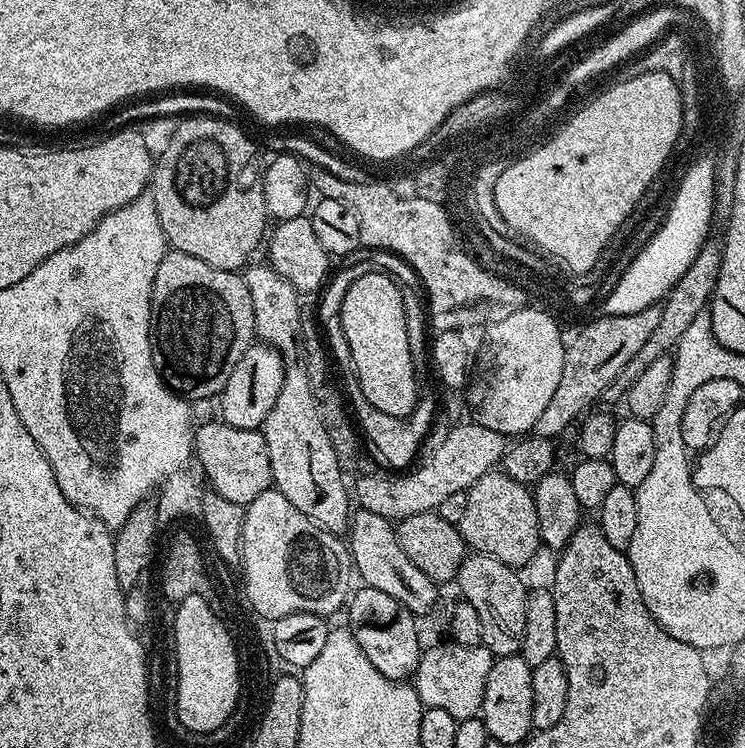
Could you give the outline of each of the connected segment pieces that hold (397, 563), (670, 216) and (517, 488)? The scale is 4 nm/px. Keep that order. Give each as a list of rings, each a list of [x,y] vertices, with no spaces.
[[[360,508],[353,511],[346,533],[346,543],[350,553],[354,572],[361,576],[363,583],[374,590],[382,590],[390,594],[390,598],[398,598],[402,606],[406,606],[413,614],[428,612],[436,604],[437,581],[431,580],[406,554],[402,554],[400,542],[396,538],[395,527],[390,526],[382,514],[370,514],[370,510]]]
[[[704,152],[691,162],[679,184],[677,182],[671,206],[668,207],[662,226],[652,235],[650,242],[642,246],[638,258],[634,258],[634,262],[630,262],[630,266],[624,271],[623,312],[638,314],[638,310],[659,305],[684,276],[684,272],[690,268],[690,264],[694,262],[698,252],[711,235],[710,230],[714,226],[713,206],[717,191],[716,156],[712,152]]]
[[[493,470],[482,474],[478,482],[474,482],[468,489],[466,498],[466,514],[462,514],[459,522],[460,536],[465,545],[473,553],[484,553],[493,556],[500,562],[504,562],[512,569],[523,569],[523,564],[528,564],[536,556],[536,551],[541,551],[540,531],[538,530],[538,510],[536,509],[536,497],[519,484],[521,481],[515,475],[507,476],[501,470]]]

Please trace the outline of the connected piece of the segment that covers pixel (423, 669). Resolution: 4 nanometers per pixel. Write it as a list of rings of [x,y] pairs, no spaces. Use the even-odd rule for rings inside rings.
[[[445,642],[433,648],[425,647],[414,673],[414,687],[420,703],[425,708],[446,710],[457,722],[479,716],[482,694],[486,690],[486,674],[490,674],[493,659],[491,650],[483,646]]]

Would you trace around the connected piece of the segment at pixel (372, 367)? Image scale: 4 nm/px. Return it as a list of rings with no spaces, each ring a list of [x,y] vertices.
[[[360,272],[358,282],[346,290],[346,298],[342,298],[342,330],[346,333],[346,342],[350,342],[352,365],[356,371],[358,386],[362,386],[362,394],[374,406],[374,410],[382,410],[382,414],[394,414],[405,418],[416,411],[416,364],[412,361],[414,349],[410,338],[406,335],[406,306],[402,306],[400,284],[392,281],[384,272]]]

